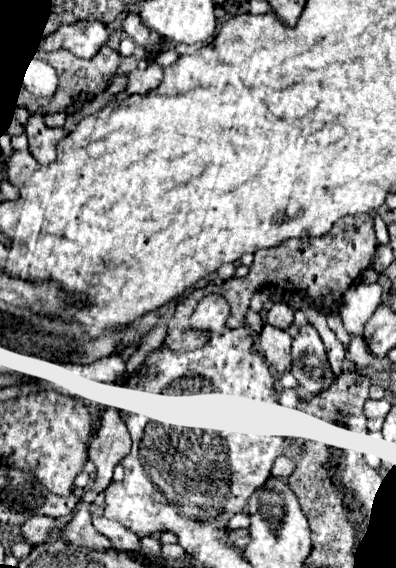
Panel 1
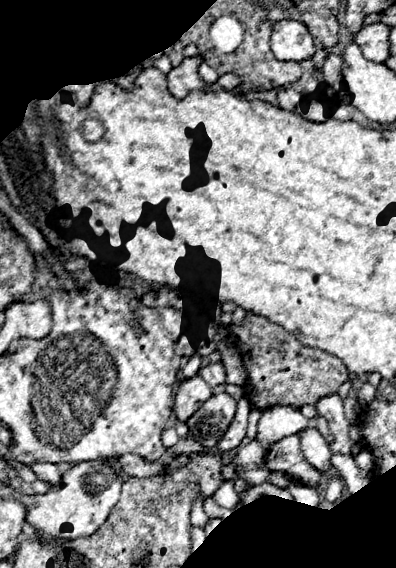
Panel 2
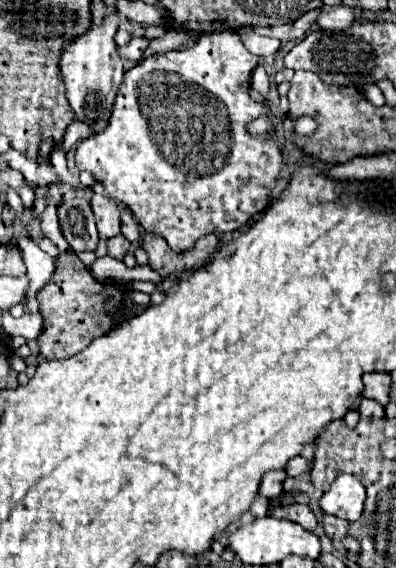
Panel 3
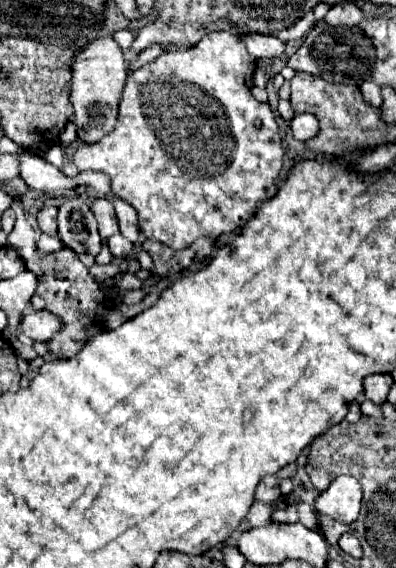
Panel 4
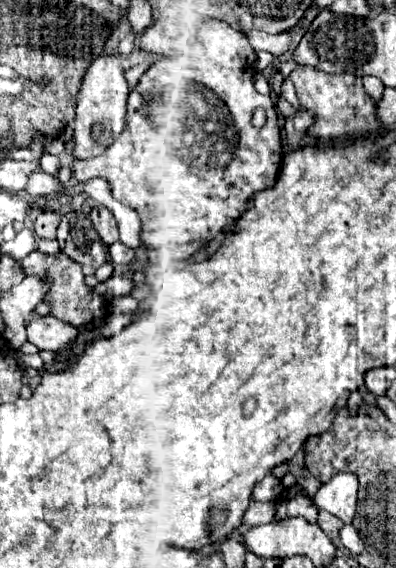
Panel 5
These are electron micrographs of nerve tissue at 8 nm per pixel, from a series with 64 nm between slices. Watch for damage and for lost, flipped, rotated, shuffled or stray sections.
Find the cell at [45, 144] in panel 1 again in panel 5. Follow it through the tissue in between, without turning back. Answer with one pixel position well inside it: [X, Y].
[378, 381]

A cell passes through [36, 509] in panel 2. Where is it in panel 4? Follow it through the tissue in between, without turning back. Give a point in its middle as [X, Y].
[99, 72]

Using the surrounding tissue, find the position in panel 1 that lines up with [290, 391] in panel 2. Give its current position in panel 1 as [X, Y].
[342, 276]

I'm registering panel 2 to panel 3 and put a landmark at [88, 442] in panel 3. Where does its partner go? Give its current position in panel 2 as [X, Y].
[390, 287]

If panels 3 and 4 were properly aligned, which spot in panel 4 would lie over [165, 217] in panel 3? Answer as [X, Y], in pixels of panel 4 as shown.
[165, 217]

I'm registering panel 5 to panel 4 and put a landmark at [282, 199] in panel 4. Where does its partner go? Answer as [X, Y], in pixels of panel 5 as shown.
[282, 192]

